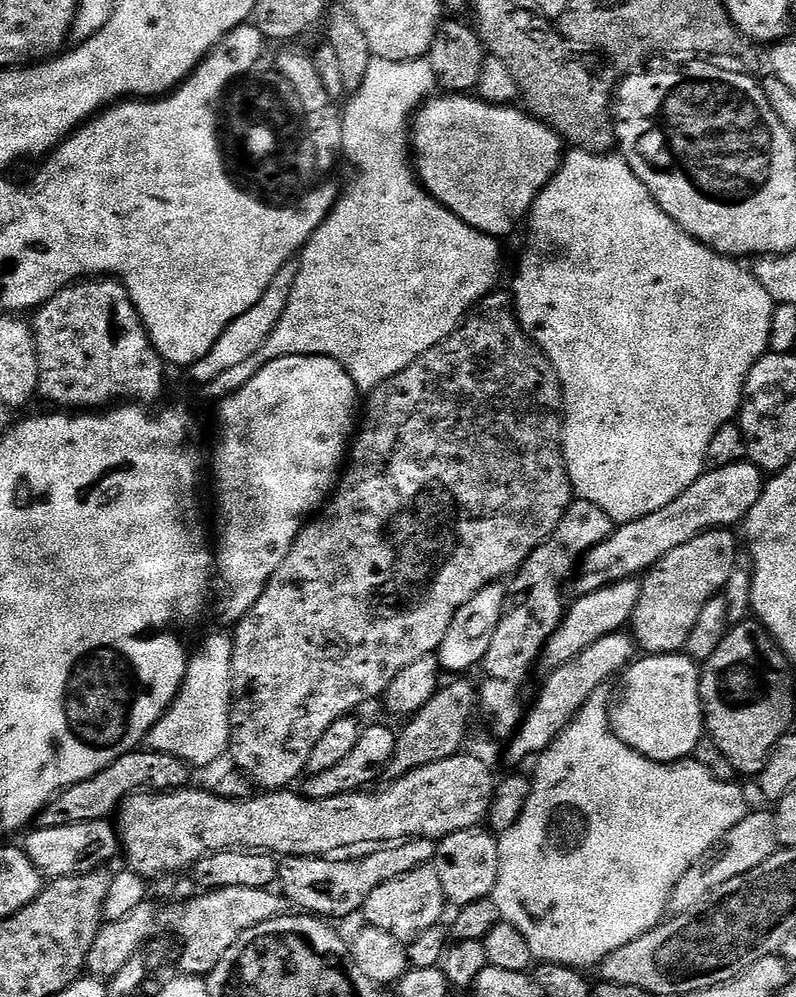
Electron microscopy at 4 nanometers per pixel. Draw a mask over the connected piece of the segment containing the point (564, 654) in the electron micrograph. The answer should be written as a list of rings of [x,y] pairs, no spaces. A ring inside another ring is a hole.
[[[636,578],[619,580],[610,586],[604,586],[602,590],[594,590],[585,596],[577,595],[576,601],[573,604],[571,601],[567,605],[560,628],[548,639],[548,645],[544,648],[542,664],[545,664],[545,669],[551,670],[558,666],[566,666],[566,662],[570,662],[570,658],[578,658],[578,654],[582,654],[582,650],[586,650],[586,646],[594,646],[594,642],[598,642],[598,638],[606,638],[615,632],[625,631],[631,625],[634,606],[638,606],[638,598],[642,598],[640,585],[641,581]]]

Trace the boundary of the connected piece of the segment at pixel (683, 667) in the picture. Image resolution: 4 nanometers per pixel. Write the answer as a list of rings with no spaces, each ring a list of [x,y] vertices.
[[[644,654],[633,659],[619,681],[620,693],[614,696],[610,704],[608,722],[612,725],[612,732],[626,746],[640,752],[648,760],[656,760],[660,764],[687,761],[687,756],[689,759],[695,753],[698,742],[706,736],[704,705],[700,703],[700,674],[701,669],[697,661],[689,658],[687,654],[670,656]]]

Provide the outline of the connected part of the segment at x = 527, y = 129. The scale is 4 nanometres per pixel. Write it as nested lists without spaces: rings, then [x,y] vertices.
[[[440,94],[429,99],[414,117],[414,131],[410,136],[410,148],[414,153],[416,175],[419,176],[421,184],[428,191],[428,194],[433,196],[439,204],[446,206],[446,210],[458,214],[458,218],[462,218],[462,222],[474,226],[474,230],[497,238],[505,238],[504,236],[510,235],[519,224],[521,227],[527,221],[534,202],[542,194],[544,187],[554,178],[556,172],[559,171],[560,164],[563,163],[566,157],[564,141],[550,126],[546,126],[535,116],[521,110],[519,107],[506,104],[488,104],[485,100],[479,99],[472,94]]]

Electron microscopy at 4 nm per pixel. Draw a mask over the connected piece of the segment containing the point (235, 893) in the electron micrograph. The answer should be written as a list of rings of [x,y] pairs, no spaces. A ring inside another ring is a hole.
[[[230,886],[213,892],[204,892],[186,902],[168,906],[154,906],[146,902],[138,910],[126,914],[118,922],[107,922],[101,927],[98,938],[88,955],[87,971],[97,978],[110,978],[126,966],[126,962],[141,955],[140,947],[155,936],[172,934],[184,943],[180,952],[179,971],[186,976],[207,977],[222,962],[226,950],[246,934],[255,924],[270,922],[278,914],[276,903],[281,893],[272,888]]]

